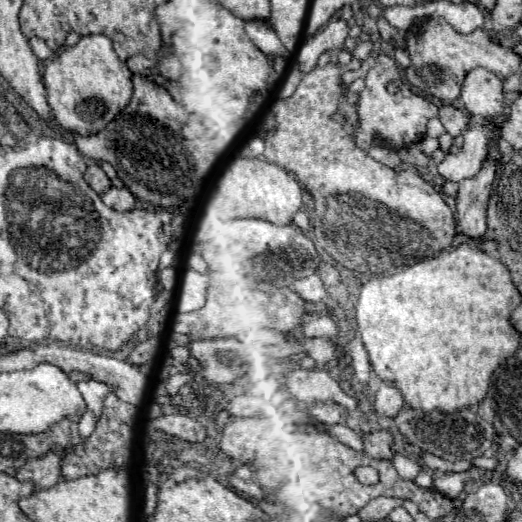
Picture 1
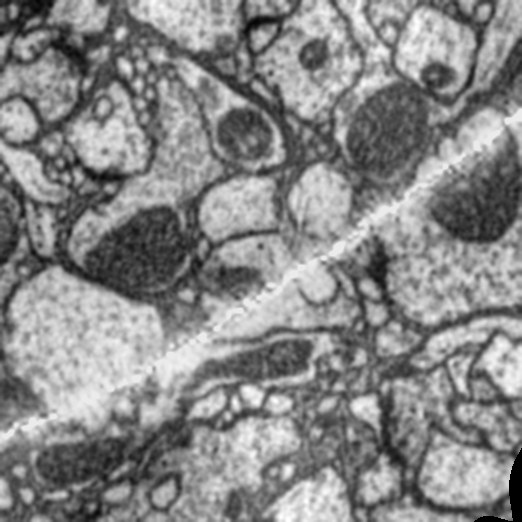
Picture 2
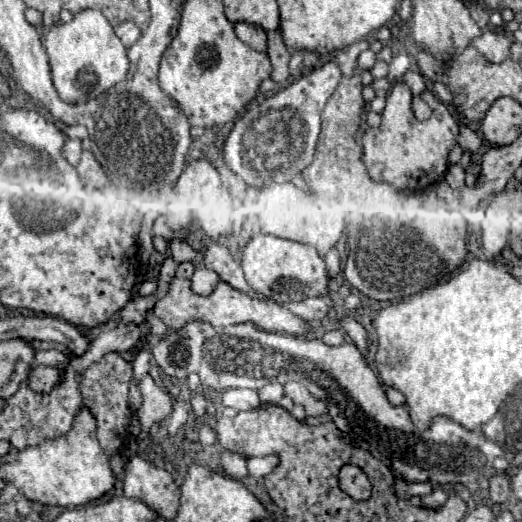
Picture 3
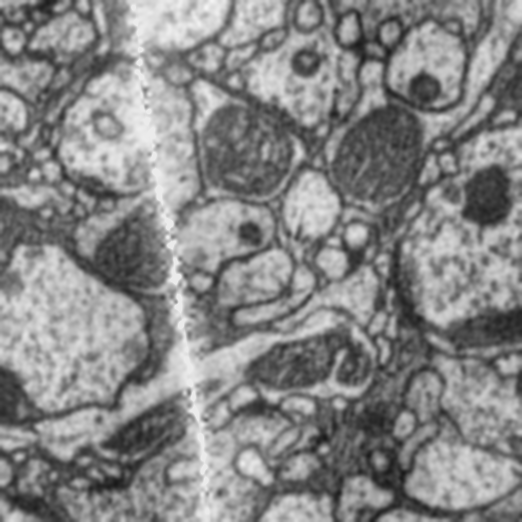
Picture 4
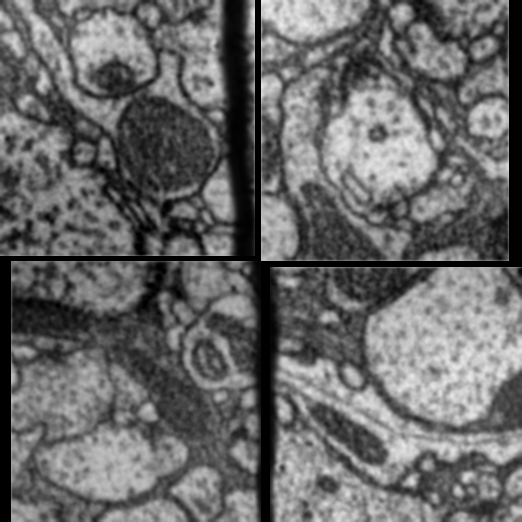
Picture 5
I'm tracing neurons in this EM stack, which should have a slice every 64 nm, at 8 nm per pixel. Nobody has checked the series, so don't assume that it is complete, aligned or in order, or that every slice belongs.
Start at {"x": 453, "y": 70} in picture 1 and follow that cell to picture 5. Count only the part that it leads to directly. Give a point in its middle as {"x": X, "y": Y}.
{"x": 486, "y": 79}

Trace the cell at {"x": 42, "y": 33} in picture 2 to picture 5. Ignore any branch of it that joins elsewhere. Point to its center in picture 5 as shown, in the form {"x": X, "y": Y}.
{"x": 482, "y": 49}

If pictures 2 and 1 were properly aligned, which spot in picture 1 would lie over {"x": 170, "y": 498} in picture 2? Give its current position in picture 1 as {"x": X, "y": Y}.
{"x": 355, "y": 476}

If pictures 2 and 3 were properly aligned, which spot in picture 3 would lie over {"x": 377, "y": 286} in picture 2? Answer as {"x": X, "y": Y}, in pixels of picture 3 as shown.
{"x": 144, "y": 284}

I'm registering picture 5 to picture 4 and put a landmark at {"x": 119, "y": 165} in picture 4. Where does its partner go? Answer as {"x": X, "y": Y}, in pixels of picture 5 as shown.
{"x": 367, "y": 173}

